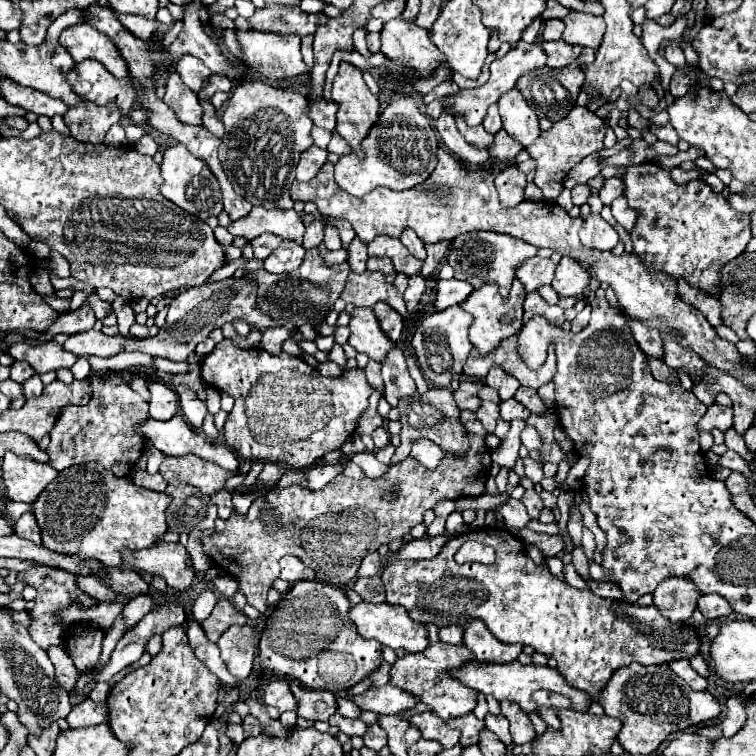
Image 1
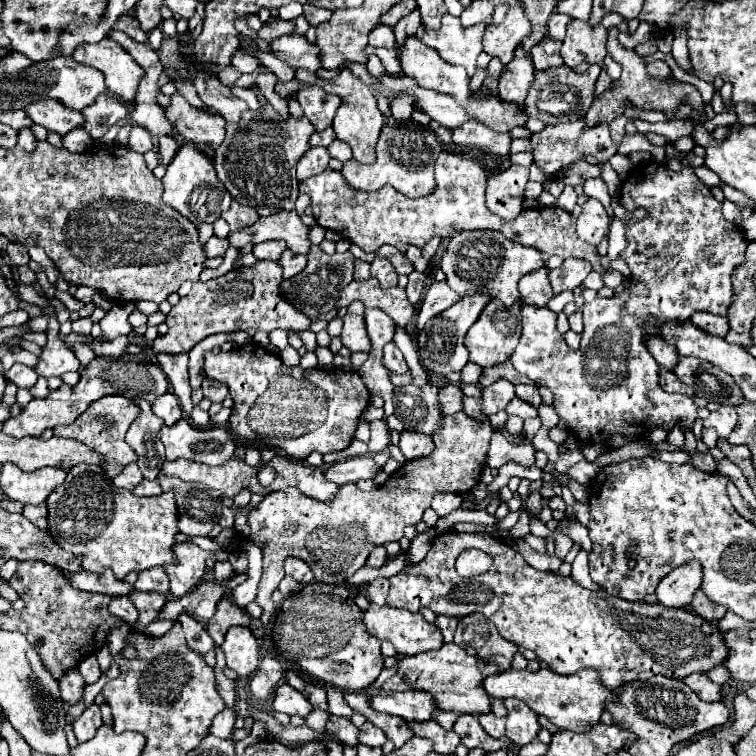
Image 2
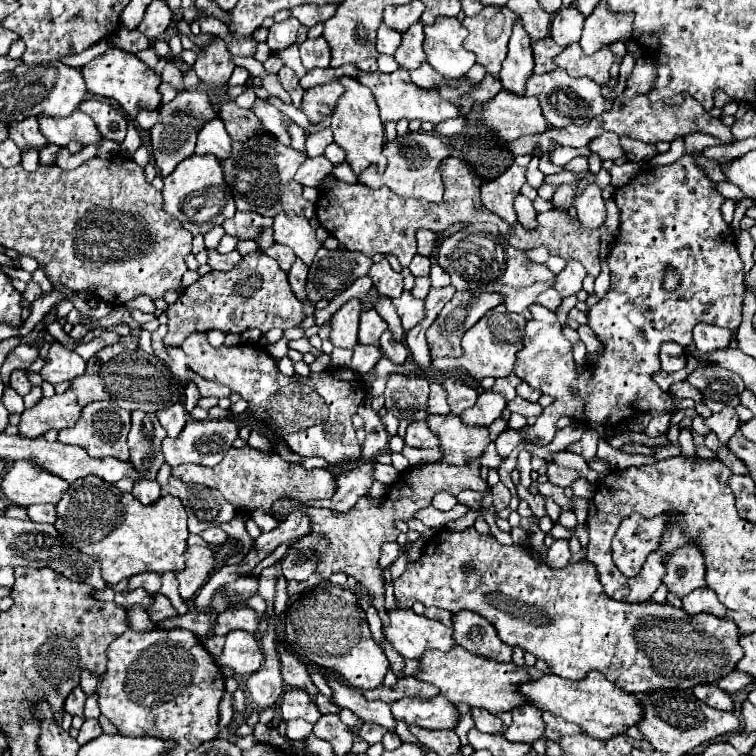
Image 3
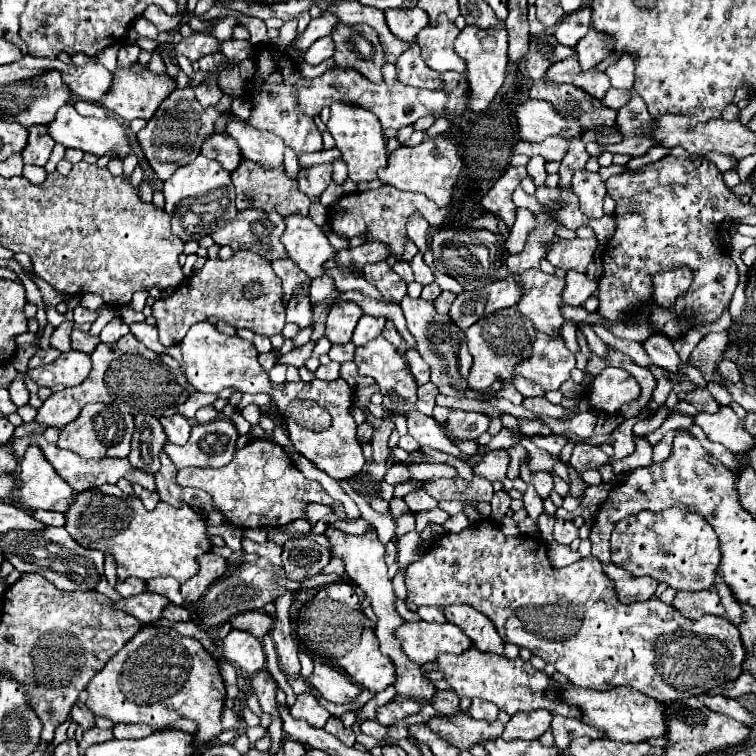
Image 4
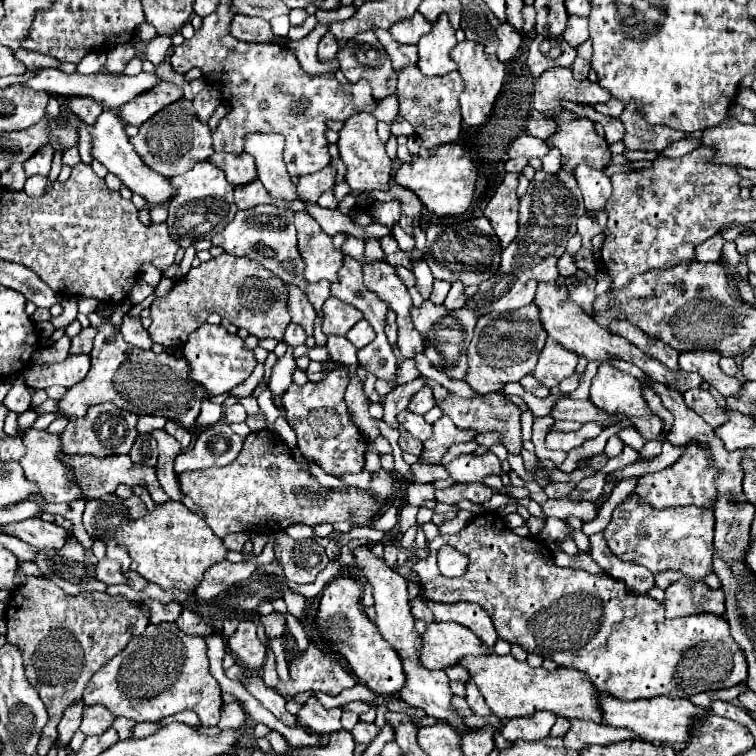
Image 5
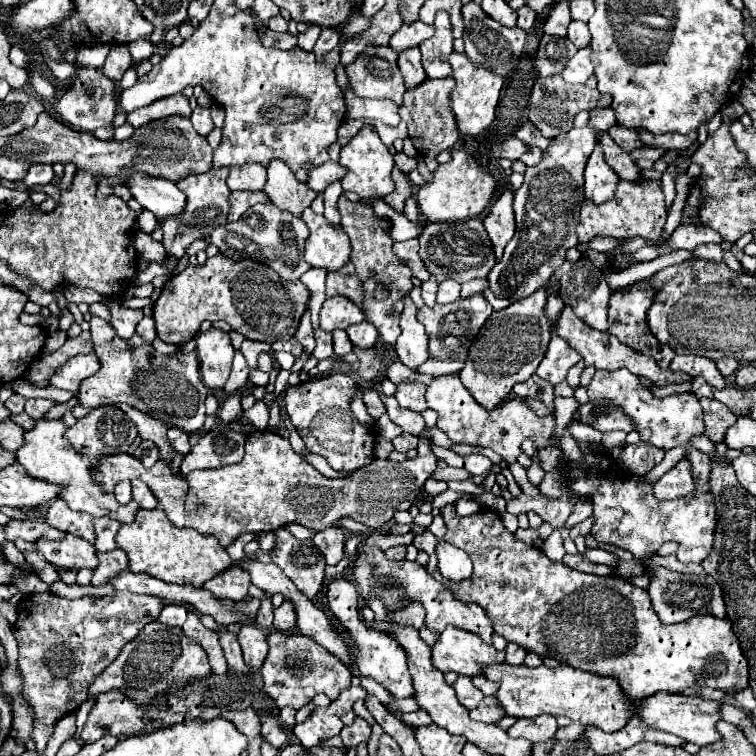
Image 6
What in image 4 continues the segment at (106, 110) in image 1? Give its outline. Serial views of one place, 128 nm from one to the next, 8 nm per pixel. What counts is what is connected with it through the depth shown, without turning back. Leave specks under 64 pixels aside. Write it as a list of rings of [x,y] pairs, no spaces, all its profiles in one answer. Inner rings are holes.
[[[78,100],[74,104],[74,108],[82,114],[82,116],[94,116],[94,118],[104,118],[106,116],[106,110],[96,104],[96,102],[88,102],[88,100]]]

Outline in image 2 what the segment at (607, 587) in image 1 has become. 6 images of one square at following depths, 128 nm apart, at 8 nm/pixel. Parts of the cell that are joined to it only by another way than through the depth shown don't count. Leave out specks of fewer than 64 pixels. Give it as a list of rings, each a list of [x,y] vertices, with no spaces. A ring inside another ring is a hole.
[[[584,550],[578,552],[576,560],[574,560],[574,564],[572,564],[572,578],[574,578],[580,586],[584,586],[584,588],[588,588],[588,590],[604,592],[604,588],[600,588],[600,586],[590,578],[590,574],[588,574],[588,553],[584,552]]]

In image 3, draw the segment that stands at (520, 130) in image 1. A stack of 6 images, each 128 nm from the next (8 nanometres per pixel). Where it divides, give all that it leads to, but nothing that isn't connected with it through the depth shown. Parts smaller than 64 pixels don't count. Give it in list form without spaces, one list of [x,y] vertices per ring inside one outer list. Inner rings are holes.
[[[516,20],[514,32],[508,42],[508,56],[500,70],[500,82],[502,88],[512,94],[524,94],[526,82],[532,76],[534,60],[532,60],[532,48],[530,38],[522,28],[522,22]]]

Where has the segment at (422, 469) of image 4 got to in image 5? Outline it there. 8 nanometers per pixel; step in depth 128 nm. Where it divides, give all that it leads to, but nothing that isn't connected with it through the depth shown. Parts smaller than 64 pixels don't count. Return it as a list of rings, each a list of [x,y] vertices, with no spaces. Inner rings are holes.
[[[486,452],[484,456],[458,456],[446,466],[448,474],[456,482],[484,482],[488,476],[496,474],[502,476],[502,462],[492,452]]]

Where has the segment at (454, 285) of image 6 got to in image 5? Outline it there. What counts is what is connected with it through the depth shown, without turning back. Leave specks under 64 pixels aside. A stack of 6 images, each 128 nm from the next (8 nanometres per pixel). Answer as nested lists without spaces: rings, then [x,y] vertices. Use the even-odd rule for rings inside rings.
[[[436,280],[436,282],[434,282],[434,290],[432,290],[432,294],[430,294],[430,302],[442,304],[444,298],[446,298],[446,294],[448,294],[448,290],[450,290],[450,282]]]

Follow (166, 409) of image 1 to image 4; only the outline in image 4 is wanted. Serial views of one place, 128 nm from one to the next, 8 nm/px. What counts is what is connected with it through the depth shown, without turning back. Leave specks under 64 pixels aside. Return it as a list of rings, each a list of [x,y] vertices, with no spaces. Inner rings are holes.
[[[174,414],[170,418],[160,418],[160,424],[168,436],[168,442],[172,444],[186,444],[190,436],[190,422],[182,414]]]

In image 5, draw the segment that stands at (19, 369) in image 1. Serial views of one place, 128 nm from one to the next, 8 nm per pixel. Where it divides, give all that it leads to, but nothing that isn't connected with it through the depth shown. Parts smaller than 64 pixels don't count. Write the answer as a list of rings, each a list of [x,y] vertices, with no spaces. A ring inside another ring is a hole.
[[[20,374],[18,378],[14,378],[12,388],[10,388],[10,392],[6,394],[4,406],[6,406],[8,410],[20,414],[20,412],[24,412],[24,410],[30,408],[30,402],[32,402],[32,390],[26,386],[24,376]]]

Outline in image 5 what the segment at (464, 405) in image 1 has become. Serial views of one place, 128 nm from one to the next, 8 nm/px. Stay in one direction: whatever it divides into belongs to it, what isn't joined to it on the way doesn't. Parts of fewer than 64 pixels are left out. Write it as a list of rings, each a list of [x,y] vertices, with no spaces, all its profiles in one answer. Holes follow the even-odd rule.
[[[426,386],[426,388],[422,388],[418,394],[414,394],[414,398],[410,400],[410,406],[408,406],[408,408],[410,408],[414,414],[426,414],[434,404],[436,404],[436,402],[434,402],[434,396],[432,396],[432,388]]]

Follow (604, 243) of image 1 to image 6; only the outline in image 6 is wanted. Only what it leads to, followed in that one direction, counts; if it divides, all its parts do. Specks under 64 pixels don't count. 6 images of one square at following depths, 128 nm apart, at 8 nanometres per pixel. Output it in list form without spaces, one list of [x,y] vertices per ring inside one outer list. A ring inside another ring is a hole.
[[[596,146],[588,158],[588,164],[584,170],[584,180],[586,180],[584,194],[588,200],[592,200],[594,204],[604,204],[604,202],[612,200],[620,178],[604,162],[604,154],[602,154],[600,146]]]

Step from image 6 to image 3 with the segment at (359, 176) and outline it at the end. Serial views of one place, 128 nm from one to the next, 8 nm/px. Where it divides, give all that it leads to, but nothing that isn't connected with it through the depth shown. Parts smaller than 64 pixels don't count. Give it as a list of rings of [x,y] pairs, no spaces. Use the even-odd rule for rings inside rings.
[[[342,76],[342,78],[338,78],[338,82],[344,86],[346,92],[340,96],[340,100],[334,108],[334,114],[332,114],[334,142],[346,150],[346,162],[352,166],[352,170],[356,174],[360,174],[360,170],[368,168],[370,164],[384,162],[384,158],[382,158],[382,146],[386,142],[384,124],[380,120],[372,90],[364,88],[356,78],[350,78],[350,76]]]

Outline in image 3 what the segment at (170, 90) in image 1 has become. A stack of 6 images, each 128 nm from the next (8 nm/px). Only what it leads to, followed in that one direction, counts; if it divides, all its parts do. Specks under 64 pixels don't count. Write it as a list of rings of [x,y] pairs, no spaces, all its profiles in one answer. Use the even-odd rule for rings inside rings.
[[[142,108],[142,110],[138,112],[138,116],[136,116],[136,124],[138,124],[140,128],[144,128],[144,130],[150,130],[150,128],[156,124],[158,118],[160,118],[160,108],[154,108],[154,110]],[[220,118],[208,120],[208,124],[204,124],[204,128],[200,128],[200,132],[198,132],[196,152],[214,154],[218,160],[224,160],[230,154],[230,142],[232,140],[230,140],[222,120]]]

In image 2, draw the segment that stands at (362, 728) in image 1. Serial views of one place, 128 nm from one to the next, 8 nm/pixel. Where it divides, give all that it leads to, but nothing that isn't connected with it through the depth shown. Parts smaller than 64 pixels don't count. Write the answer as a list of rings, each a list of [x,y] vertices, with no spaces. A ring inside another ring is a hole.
[[[330,716],[326,728],[330,732],[334,732],[342,744],[350,744],[350,746],[358,746],[358,734],[360,728],[356,728],[348,718],[338,718],[338,716]]]

